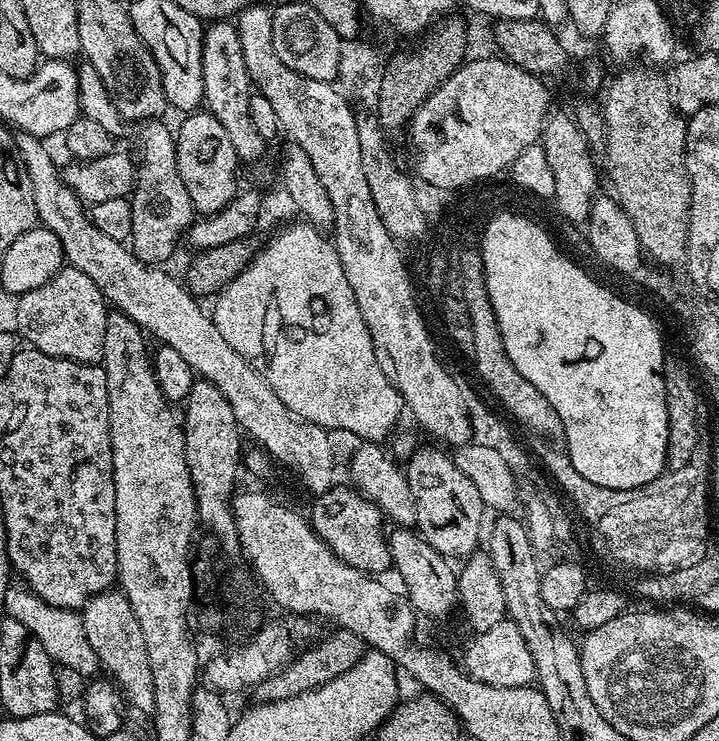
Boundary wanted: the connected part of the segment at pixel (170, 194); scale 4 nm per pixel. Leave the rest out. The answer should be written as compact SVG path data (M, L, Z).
M149 121L139 125L140 156L136 182L130 193L132 206L132 235L130 250L142 263L160 266L176 252L176 243L185 239L194 221L194 211L185 183L175 162L176 136L164 122Z

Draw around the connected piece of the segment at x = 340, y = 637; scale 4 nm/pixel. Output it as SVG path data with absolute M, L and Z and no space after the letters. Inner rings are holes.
M345 628L333 629L332 633L320 642L304 651L297 653L279 672L268 676L262 683L252 690L253 701L256 704L269 704L274 701L285 701L286 698L296 697L298 694L315 691L325 684L345 673L360 661L366 651L364 640L358 638L353 631Z

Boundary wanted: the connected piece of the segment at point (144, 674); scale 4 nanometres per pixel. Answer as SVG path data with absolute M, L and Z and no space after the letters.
M109 590L90 598L90 602L82 609L86 638L94 654L98 654L101 669L114 681L120 695L126 701L127 707L141 708L146 714L154 708L154 674L150 674L150 658L146 655L146 641L142 638L142 626L138 626L138 618L134 610L130 610L130 602L119 590Z

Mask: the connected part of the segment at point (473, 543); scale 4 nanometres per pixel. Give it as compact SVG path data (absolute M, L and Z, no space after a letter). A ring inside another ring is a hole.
M420 446L417 447L407 459L404 473L407 480L410 482L410 490L414 496L416 528L420 535L424 537L424 540L427 541L432 548L438 550L439 553L442 553L444 556L449 558L455 558L455 556L460 556L459 558L466 558L477 551L477 548L479 547L478 540L480 538L481 541L482 538L482 532L480 536L480 530L482 528L482 514L485 515L486 509L481 501L481 494L478 493L478 488L474 486L474 482L470 481L470 478L467 478L466 474L464 474L462 470L458 469L455 459L449 453L447 455L436 448L423 448L423 446Z

